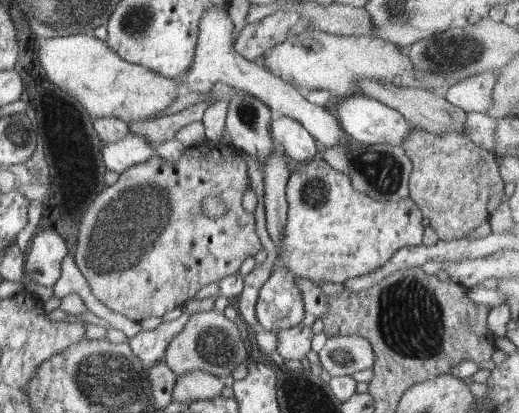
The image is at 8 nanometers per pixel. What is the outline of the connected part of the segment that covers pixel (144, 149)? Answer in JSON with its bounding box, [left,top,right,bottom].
[101,132,155,175]

